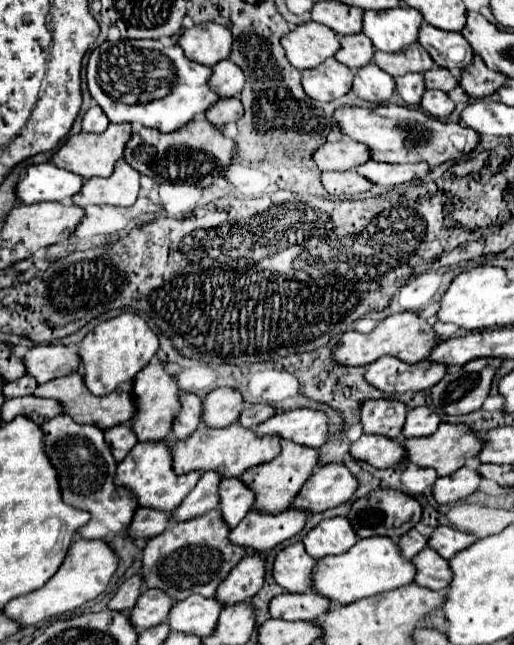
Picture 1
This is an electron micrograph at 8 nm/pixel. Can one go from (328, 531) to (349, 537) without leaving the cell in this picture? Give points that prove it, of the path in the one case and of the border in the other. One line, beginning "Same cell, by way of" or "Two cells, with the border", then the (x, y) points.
Same cell, by way of (332, 530)

